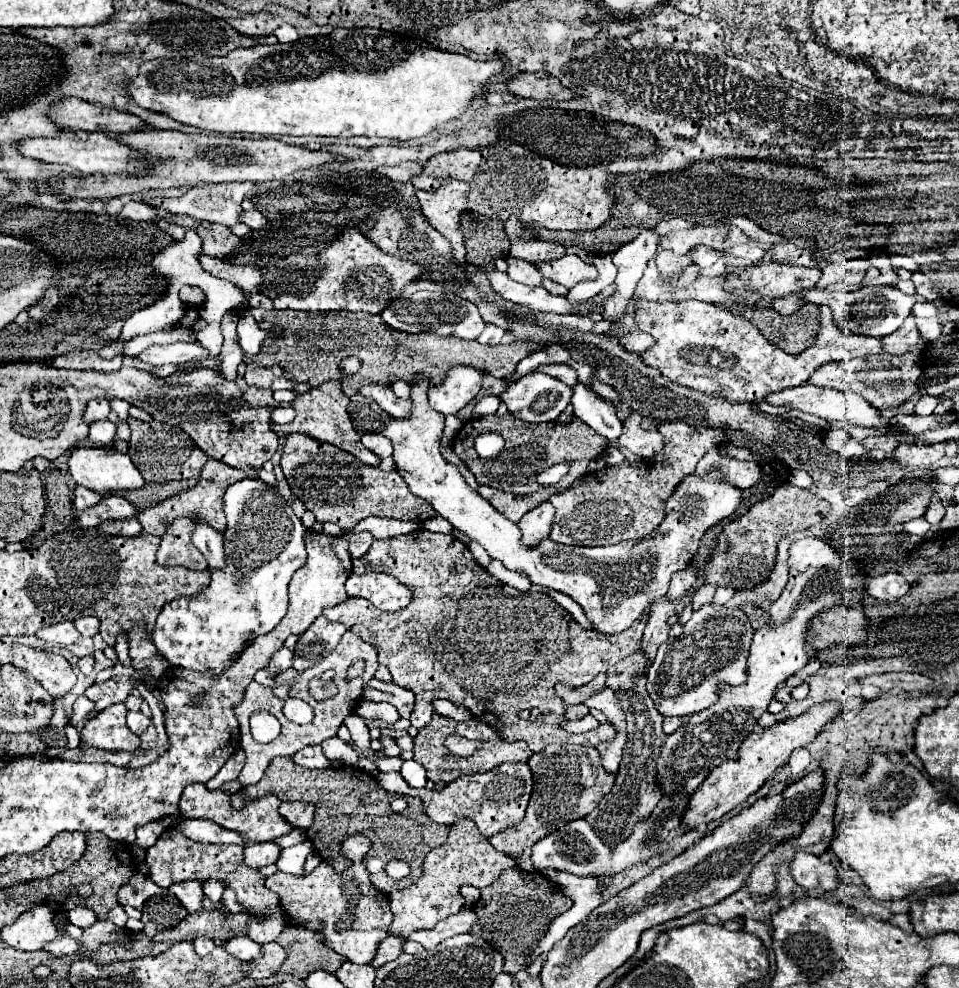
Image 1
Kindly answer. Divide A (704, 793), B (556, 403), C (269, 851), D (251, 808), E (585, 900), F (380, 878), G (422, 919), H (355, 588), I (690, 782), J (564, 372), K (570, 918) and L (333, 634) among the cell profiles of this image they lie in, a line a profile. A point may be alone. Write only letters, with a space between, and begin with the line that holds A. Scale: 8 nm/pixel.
A
B
C
D
E K
F
G
H
I
J
L

